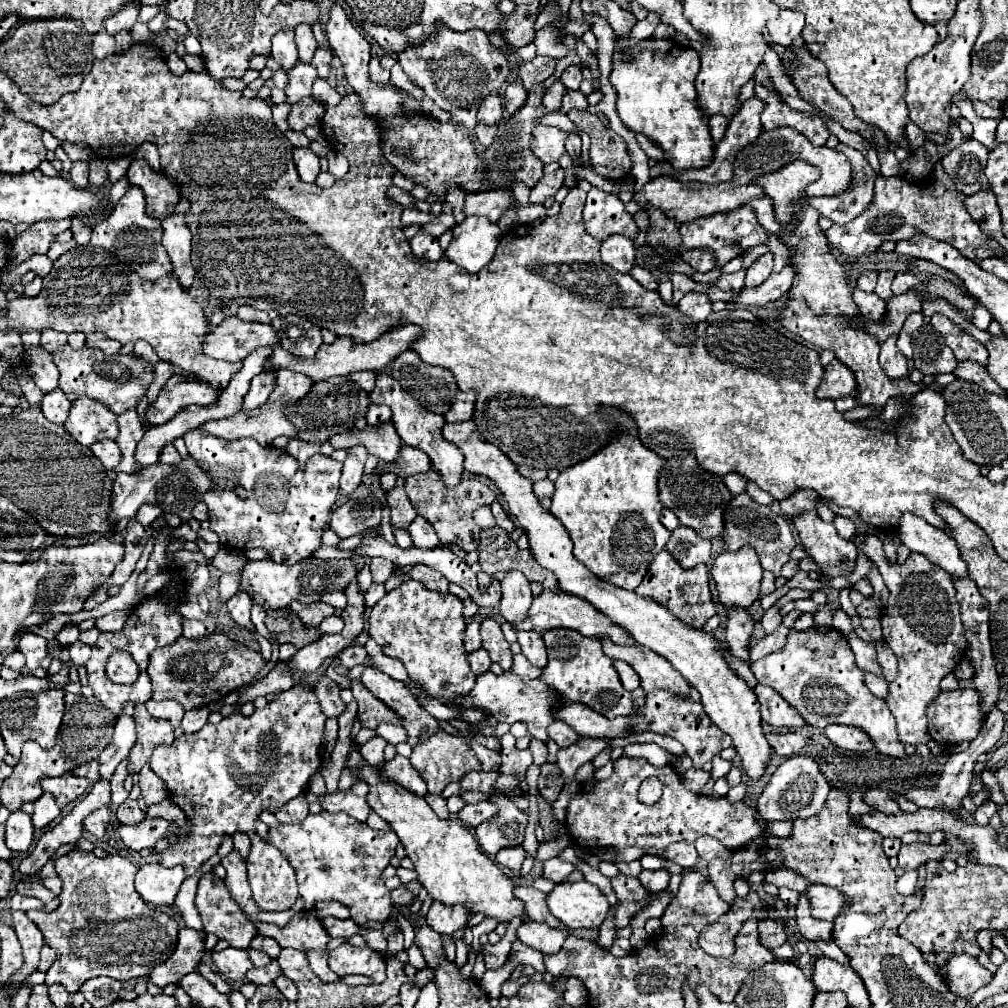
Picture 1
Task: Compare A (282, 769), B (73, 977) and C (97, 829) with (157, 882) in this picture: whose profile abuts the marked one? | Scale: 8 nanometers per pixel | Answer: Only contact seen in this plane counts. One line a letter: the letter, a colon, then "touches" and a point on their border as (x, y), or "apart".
A: touches (173, 867)
B: touches (139, 893)
C: apart

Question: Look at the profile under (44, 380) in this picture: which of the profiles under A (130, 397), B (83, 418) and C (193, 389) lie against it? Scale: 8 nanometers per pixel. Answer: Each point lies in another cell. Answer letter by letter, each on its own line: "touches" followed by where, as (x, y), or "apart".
A: touches (55, 368)
B: apart
C: apart

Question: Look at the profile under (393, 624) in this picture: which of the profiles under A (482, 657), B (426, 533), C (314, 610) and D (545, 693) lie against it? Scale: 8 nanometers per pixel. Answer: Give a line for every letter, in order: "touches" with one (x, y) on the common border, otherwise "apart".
A: touches (469, 665)
B: apart
C: apart
D: touches (464, 693)

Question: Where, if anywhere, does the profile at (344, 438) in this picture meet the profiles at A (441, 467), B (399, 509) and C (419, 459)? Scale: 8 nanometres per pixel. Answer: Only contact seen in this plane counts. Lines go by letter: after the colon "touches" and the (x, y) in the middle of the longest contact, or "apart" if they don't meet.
A: touches (397, 432)
B: apart
C: touches (394, 458)

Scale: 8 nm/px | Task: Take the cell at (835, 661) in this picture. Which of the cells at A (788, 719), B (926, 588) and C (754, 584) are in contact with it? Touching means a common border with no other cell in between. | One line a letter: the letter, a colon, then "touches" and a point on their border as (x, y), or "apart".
A: touches (789, 702)
B: touches (895, 723)
C: apart

